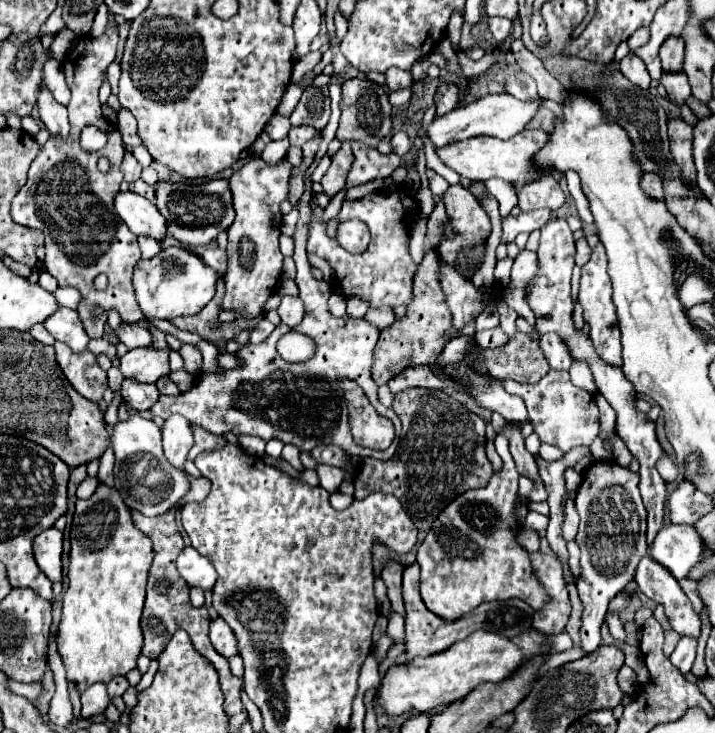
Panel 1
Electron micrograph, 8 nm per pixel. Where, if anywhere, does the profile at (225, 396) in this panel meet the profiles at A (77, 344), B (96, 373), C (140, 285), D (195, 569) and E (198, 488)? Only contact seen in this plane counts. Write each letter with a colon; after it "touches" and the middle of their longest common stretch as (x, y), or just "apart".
A: apart
B: apart
C: apart
D: apart
E: apart

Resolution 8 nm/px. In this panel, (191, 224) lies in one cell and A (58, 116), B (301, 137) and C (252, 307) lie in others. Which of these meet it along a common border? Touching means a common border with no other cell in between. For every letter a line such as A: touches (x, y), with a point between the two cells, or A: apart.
A: apart
B: apart
C: touches (232, 204)

